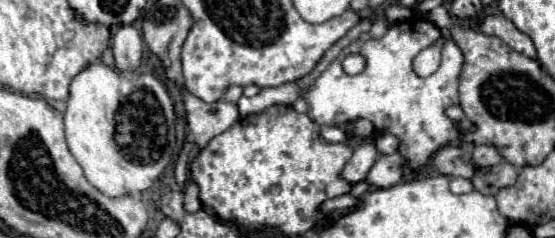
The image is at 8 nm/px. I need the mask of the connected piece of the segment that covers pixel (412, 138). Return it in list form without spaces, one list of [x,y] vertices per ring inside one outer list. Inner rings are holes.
[[[412,17],[408,21],[394,23],[382,39],[354,41],[342,51],[342,55],[316,79],[316,83],[302,95],[310,105],[310,119],[320,125],[346,125],[358,119],[374,123],[376,131],[390,133],[400,139],[400,151],[406,155],[414,169],[428,163],[430,155],[458,139],[454,123],[444,115],[444,109],[458,105],[458,71],[462,69],[462,51],[452,39],[442,45],[442,63],[438,71],[426,79],[420,79],[412,71],[412,61],[418,51],[430,47],[440,39],[440,29],[422,19]],[[358,53],[366,59],[366,67],[358,75],[348,75],[342,69],[346,55]]]

